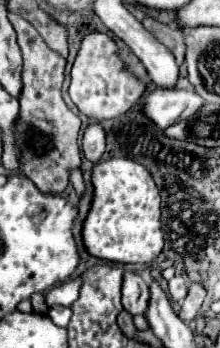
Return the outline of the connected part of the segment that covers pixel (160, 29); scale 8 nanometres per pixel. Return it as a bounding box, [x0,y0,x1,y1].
[142,16,184,64]

